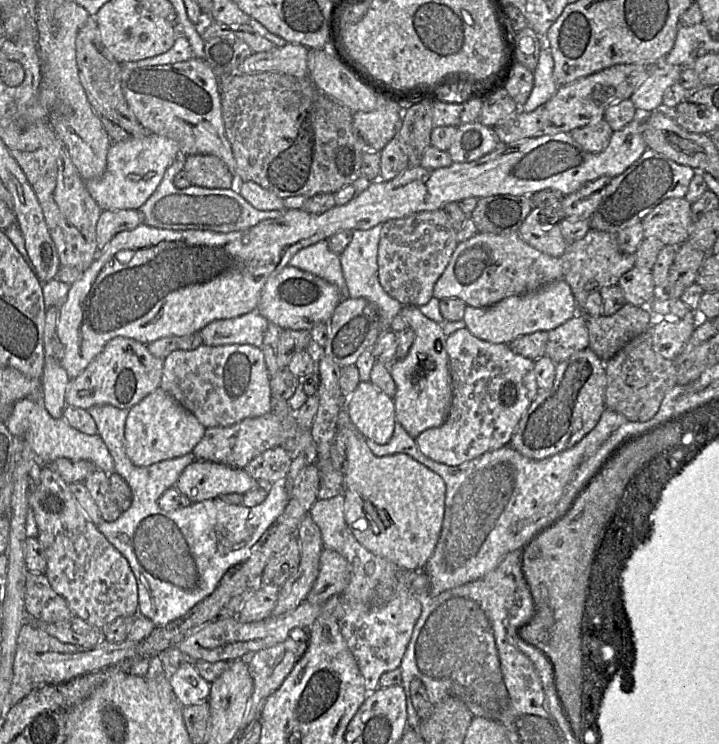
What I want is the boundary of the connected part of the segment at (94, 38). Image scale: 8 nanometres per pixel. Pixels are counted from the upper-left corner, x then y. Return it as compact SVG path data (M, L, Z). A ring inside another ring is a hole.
M90 15L79 30L75 45L80 83L112 143L148 136L150 131L139 123L125 100L121 86L121 64L102 44L96 22Z

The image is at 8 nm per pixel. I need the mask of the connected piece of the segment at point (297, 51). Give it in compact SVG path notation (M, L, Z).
M287 43L266 52L254 52L237 68L236 73L256 74L282 72L296 77L308 77L308 48Z

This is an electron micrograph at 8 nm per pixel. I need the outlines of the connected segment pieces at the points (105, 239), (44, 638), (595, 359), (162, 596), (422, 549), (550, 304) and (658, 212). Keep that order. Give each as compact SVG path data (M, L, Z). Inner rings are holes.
M139 209L102 210L96 224L97 252L102 251L115 234L132 230L142 223Z
M26 621L18 634L13 664L13 679L2 708L2 721L8 711L26 695L43 685L60 684L86 673L113 667L139 656L140 642L124 640L112 643L103 639L92 647L64 643Z
M590 348L556 363L553 385L539 390L522 415L509 445L523 456L541 460L577 444L599 422L605 407L605 362Z
M95 405L87 410L96 423L97 434L102 438L113 458L114 472L127 482L133 495L131 506L122 512L117 520L103 521L97 528L126 558L135 575L138 588L138 615L150 619L156 627L164 626L186 615L197 603L214 592L230 568L248 559L253 546L283 513L288 504L289 493L285 487L285 478L267 486L266 499L253 507L227 504L215 498L194 502L179 510L165 511L159 507L158 499L167 489L175 487L183 470L195 461L193 453L163 460L147 467L135 466L128 458L125 449L124 431L129 409Z
M346 406L339 411L337 431L342 432L347 446L344 462L344 513L352 534L366 549L400 568L424 569L434 552L442 528L446 495L444 480L407 454L376 456L368 447L365 436L351 421Z
M564 279L523 295L511 296L485 308L466 306L463 320L475 337L493 344L509 344L513 340L538 331L552 331L578 314L578 305Z
M668 198L641 221L644 237L678 247L688 241L693 224L691 204L684 198Z

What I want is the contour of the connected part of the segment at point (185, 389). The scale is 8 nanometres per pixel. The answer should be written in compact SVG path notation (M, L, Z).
M200 344L191 350L175 350L163 359L160 385L178 403L189 410L205 427L230 426L243 419L271 412L270 375L261 348L250 344L208 346Z

